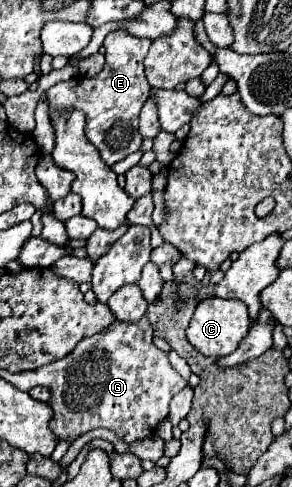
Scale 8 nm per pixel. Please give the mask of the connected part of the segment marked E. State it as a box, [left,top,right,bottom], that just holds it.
[47,29,149,165]

